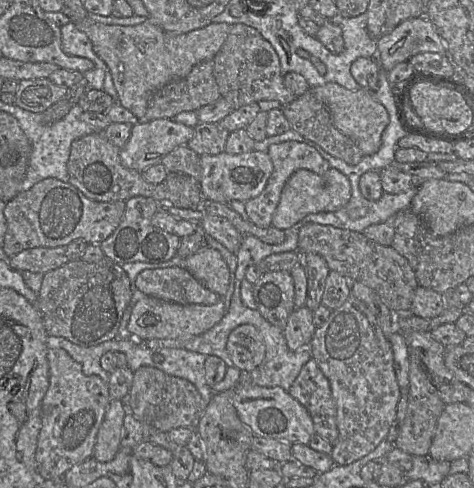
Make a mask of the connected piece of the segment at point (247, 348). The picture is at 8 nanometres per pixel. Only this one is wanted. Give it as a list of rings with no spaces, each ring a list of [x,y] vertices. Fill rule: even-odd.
[[[251,324],[239,325],[230,332],[226,350],[233,365],[243,373],[255,369],[265,357],[263,338]]]

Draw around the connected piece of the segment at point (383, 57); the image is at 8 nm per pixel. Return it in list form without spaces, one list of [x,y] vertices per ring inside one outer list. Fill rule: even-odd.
[[[425,17],[401,22],[390,33],[380,36],[376,46],[376,61],[383,72],[390,71],[398,63],[407,62],[419,53],[447,54],[444,41]]]

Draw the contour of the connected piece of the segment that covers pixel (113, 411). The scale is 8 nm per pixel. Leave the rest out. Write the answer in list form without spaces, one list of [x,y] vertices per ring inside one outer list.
[[[111,399],[97,434],[92,457],[99,462],[114,459],[121,447],[123,420],[128,413],[123,401]]]

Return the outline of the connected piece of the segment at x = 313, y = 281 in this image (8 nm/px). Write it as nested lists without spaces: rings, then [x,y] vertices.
[[[298,250],[300,265],[307,272],[308,290],[305,301],[306,308],[314,310],[321,304],[326,278],[331,271],[326,261],[319,255]]]

